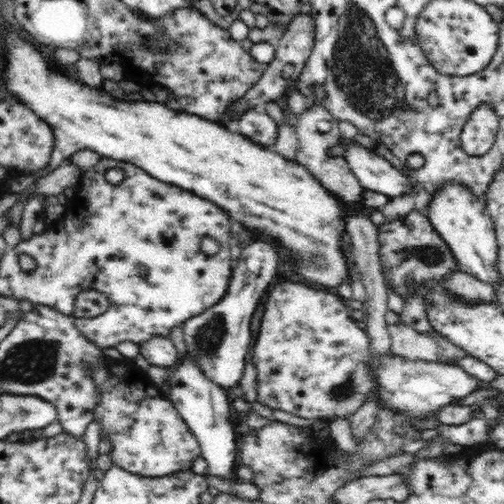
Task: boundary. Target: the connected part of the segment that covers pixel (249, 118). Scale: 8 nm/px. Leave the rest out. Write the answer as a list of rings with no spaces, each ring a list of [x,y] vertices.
[[[248,109],[236,120],[234,129],[262,147],[272,148],[278,138],[276,121],[270,114]]]

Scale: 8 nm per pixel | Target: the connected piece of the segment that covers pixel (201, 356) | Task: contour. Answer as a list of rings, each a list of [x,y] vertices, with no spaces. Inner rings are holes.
[[[254,238],[250,245],[242,247],[242,254],[234,262],[233,276],[228,284],[226,296],[210,306],[208,310],[188,318],[183,324],[184,341],[189,356],[197,367],[224,390],[230,390],[241,384],[240,378],[247,365],[246,358],[252,346],[252,314],[262,298],[268,284],[276,276],[278,268],[278,250],[274,241]]]

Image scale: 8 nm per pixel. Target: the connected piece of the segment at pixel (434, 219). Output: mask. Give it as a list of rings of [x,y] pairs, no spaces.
[[[452,180],[442,184],[437,192],[432,194],[427,218],[442,237],[442,241],[450,247],[458,263],[458,270],[495,286],[500,278],[498,268],[495,266],[498,259],[498,245],[494,222],[486,206],[484,197],[474,195],[467,186],[456,184]]]

